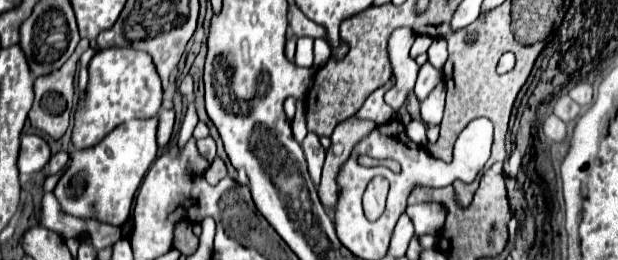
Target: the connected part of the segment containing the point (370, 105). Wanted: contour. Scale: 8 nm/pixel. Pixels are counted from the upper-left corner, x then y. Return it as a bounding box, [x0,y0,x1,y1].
[356,81,396,125]

